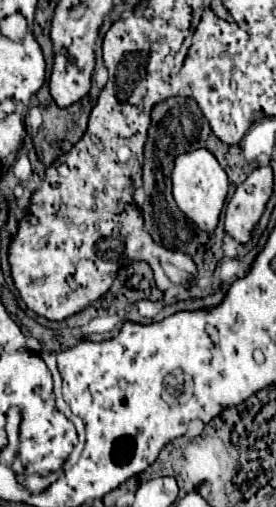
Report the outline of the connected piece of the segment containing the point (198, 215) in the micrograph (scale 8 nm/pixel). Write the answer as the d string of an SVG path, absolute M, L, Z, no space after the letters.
M195 150L195 152L187 152L185 156L179 156L175 160L175 168L173 168L173 198L177 202L177 206L201 228L207 232L213 232L217 222L219 222L219 214L223 210L225 198L227 198L227 190L229 190L229 180L225 170L219 166L219 162L215 160L215 156L207 150Z

